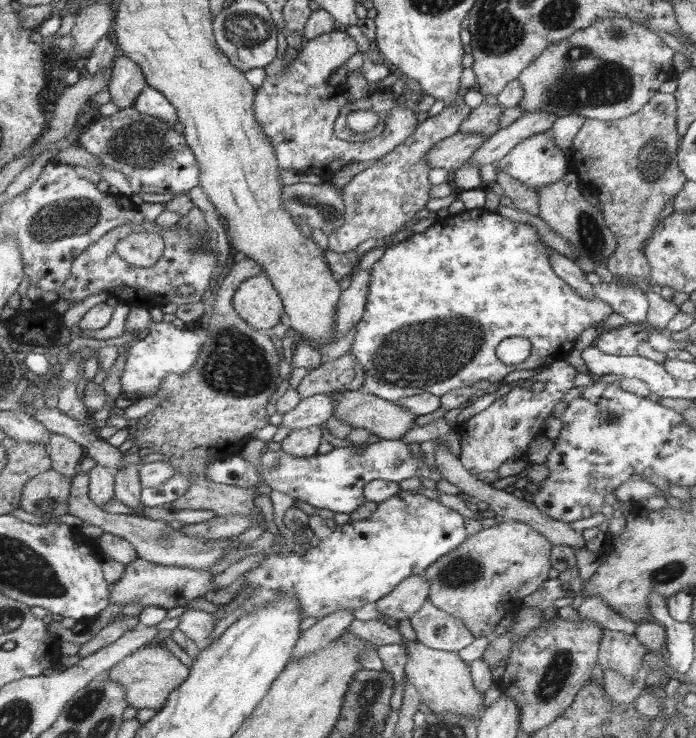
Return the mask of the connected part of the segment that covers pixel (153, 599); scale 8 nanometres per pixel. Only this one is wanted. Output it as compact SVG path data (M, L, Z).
M140 558L126 561L126 568L121 579L111 585L109 604L117 604L124 609L128 604L140 606L156 606L168 610L185 606L200 596L208 597L213 593L215 585L208 570L188 569L165 565L156 565L152 561Z

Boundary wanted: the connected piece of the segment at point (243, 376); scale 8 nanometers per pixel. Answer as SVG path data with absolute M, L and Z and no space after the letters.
M238 256L231 263L231 270L222 280L222 286L217 292L216 302L208 334L203 336L203 348L199 351L198 360L193 368L186 374L172 374L165 378L159 390L154 396L164 398L160 406L146 416L137 419L136 424L131 424L128 428L130 434L136 436L135 445L140 448L152 448L153 452L164 454L164 461L171 462L177 469L176 474L192 477L192 487L186 489L186 494L182 495L172 503L172 509L176 510L210 510L216 517L231 515L248 515L255 508L255 497L251 490L239 488L227 484L208 481L206 478L206 456L220 458L220 456L231 456L238 454L240 446L244 446L250 440L250 434L258 428L264 428L268 424L268 414L266 414L266 404L268 398L274 394L276 384L278 384L278 354L274 344L270 342L267 332L255 329L238 316L233 308L233 296L237 293L237 288L258 276L263 268L254 259L246 256Z

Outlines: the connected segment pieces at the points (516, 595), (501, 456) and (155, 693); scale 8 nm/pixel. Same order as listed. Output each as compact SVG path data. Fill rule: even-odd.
M502 521L492 528L472 534L456 551L444 555L423 571L431 583L430 601L462 623L475 638L494 635L494 630L506 614L514 614L523 598L536 592L552 570L552 544L543 533L521 521Z
M556 360L553 364L543 367L543 371L530 379L526 379L522 383L518 383L510 391L496 399L489 407L480 413L475 414L469 420L463 423L457 423L454 427L455 431L460 434L460 454L459 459L464 468L471 474L478 475L486 470L498 470L504 462L508 462L514 454L526 454L528 446L532 444L532 440L542 432L542 424L552 414L552 410L556 408L556 404L564 399L566 392L574 388L574 377L577 371L570 363L565 360ZM534 382L544 382L546 387L542 392L535 392L531 385Z
M160 644L133 650L106 673L125 688L129 706L137 709L152 708L156 711L164 707L168 696L189 678L189 669Z

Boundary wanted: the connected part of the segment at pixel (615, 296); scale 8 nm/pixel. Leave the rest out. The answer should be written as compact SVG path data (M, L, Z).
M604 282L594 287L596 298L607 302L618 314L628 319L629 323L645 323L649 311L647 294L634 286L606 286Z

